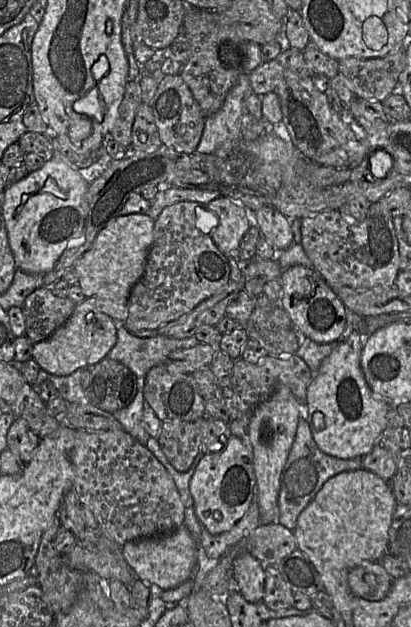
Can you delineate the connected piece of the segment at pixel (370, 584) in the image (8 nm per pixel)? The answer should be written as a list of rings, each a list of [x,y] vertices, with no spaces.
[[[363,562],[348,574],[348,585],[353,595],[369,601],[385,598],[393,580],[380,562]]]

